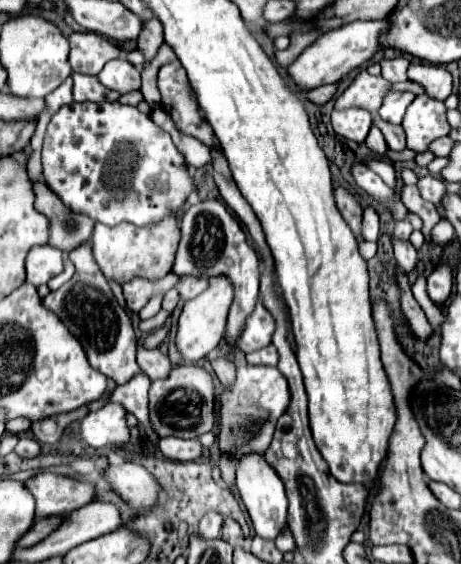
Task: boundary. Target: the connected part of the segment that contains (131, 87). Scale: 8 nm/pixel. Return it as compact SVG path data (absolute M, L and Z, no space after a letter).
M113 59L109 61L103 71L97 75L97 79L109 87L115 89L119 93L129 93L141 87L141 75L139 71L127 61L127 59Z

